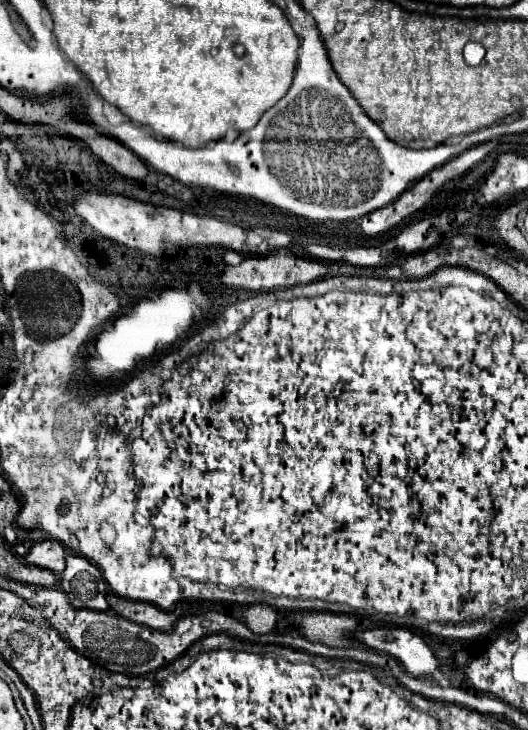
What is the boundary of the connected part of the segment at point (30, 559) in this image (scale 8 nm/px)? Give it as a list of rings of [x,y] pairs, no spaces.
[[[43,540],[31,546],[31,550],[25,554],[25,562],[47,568],[61,576],[65,568],[65,548],[57,540]]]

